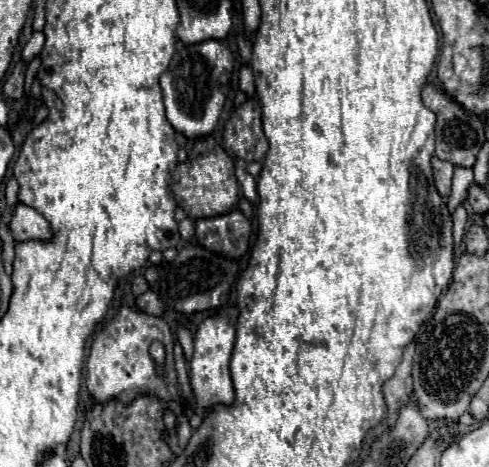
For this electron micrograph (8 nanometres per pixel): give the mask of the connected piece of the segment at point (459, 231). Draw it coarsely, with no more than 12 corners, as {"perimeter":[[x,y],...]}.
{"perimeter":[[460,205],[454,217],[454,247],[464,237],[468,219],[466,209]]}

